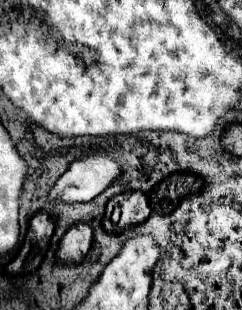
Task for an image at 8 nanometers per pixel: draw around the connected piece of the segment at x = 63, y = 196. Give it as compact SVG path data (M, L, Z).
M92 154L74 160L48 192L50 200L74 204L88 202L104 192L120 176L120 164L108 154Z

